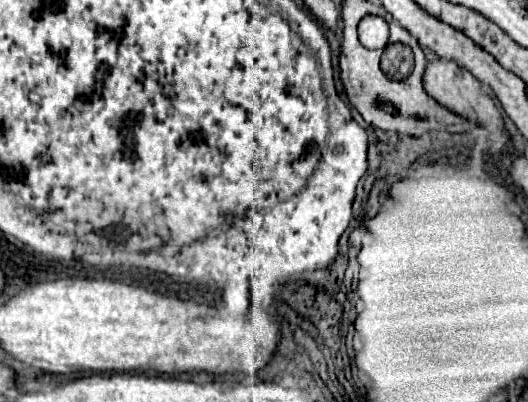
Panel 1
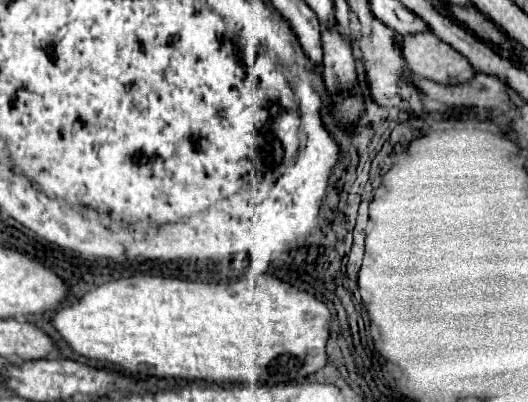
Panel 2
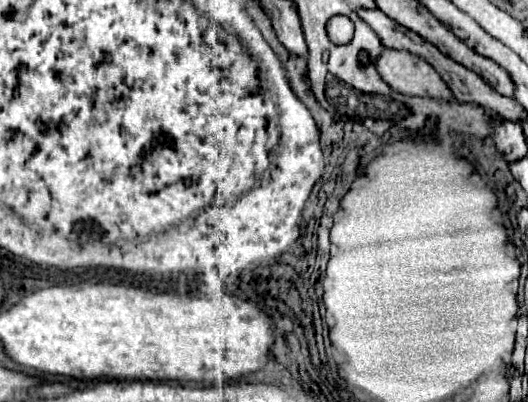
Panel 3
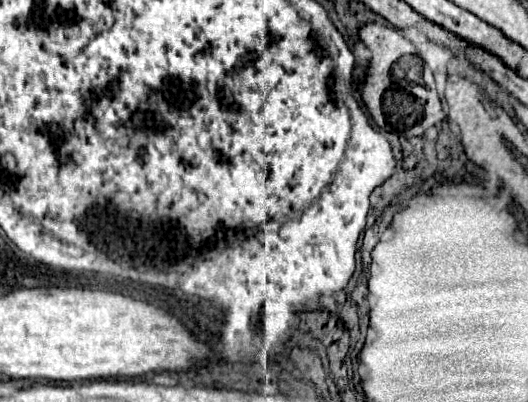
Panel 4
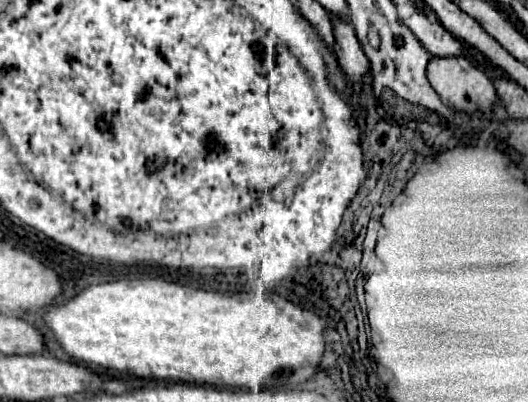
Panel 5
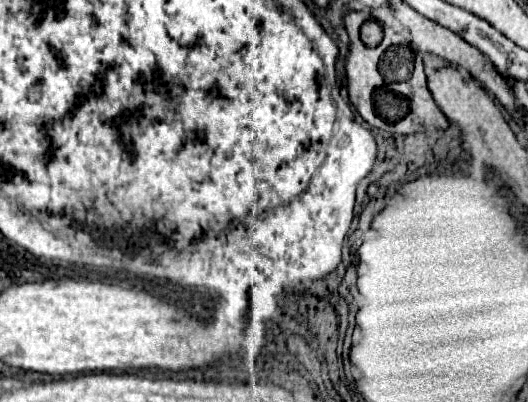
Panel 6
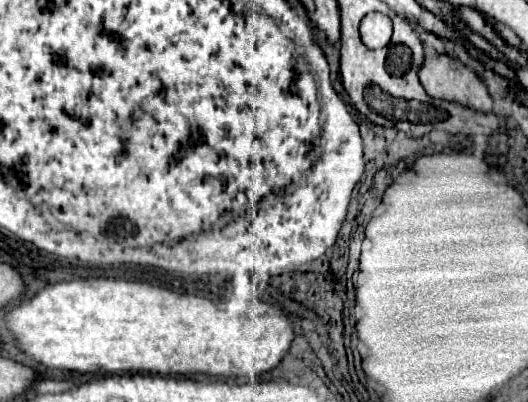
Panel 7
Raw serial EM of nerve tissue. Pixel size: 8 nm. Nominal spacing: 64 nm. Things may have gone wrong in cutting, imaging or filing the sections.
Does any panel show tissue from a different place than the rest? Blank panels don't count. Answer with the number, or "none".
none

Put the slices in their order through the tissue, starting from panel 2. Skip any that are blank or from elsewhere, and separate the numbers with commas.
2, 5, 3, 7, 1, 6, 4

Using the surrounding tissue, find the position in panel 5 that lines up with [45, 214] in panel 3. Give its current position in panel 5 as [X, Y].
[92, 208]

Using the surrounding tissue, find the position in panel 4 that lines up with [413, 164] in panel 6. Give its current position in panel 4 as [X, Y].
[425, 169]

